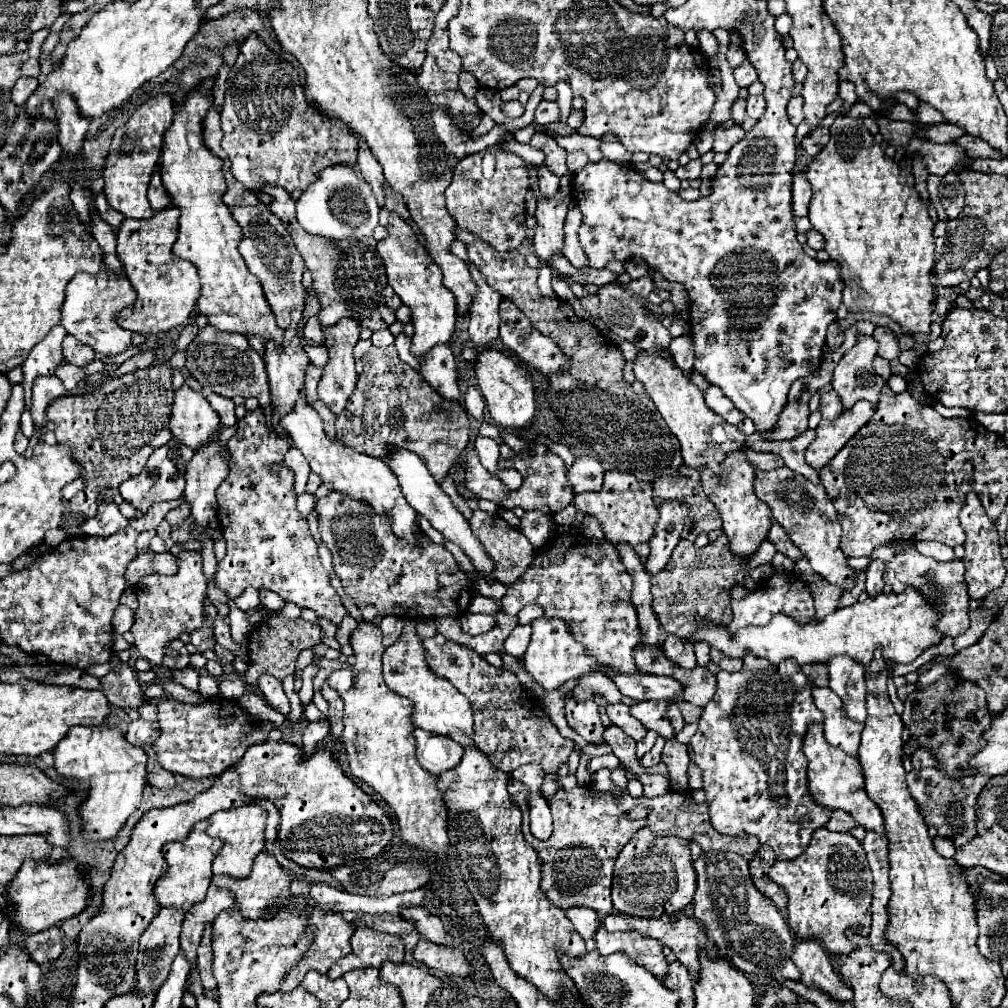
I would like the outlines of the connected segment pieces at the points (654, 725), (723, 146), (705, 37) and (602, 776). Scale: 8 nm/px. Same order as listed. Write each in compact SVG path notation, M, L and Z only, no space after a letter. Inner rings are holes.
M640 701L636 705L630 707L630 713L646 727L656 731L660 737L664 737L666 741L674 739L674 727L668 721L666 715L666 707L668 701Z
M734 125L730 129L720 129L714 137L714 151L730 151L732 145L736 145L738 141L744 139L744 129Z
M700 29L700 31L696 31L696 35L698 35L698 41L700 41L702 51L704 51L708 57L714 57L716 47L718 47L718 41L716 41L714 33L712 33L712 31L704 31L704 29Z
M598 769L596 773L592 773L592 787L598 793L608 793L612 789L612 779L610 779L610 769Z

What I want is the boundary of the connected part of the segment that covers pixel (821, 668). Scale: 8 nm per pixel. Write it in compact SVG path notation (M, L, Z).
M804 665L802 667L804 675L808 677L808 681L816 687L826 687L828 685L828 669L826 665Z

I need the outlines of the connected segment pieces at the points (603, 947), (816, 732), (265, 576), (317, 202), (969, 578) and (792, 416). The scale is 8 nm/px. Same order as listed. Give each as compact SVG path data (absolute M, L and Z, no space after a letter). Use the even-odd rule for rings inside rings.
M600 925L594 935L596 947L600 955L610 955L616 951L624 951L634 963L648 969L654 977L662 979L668 973L668 961L662 955L662 945L650 937L642 937L640 933L606 933Z
M820 723L810 725L804 737L802 751L808 759L808 787L810 787L810 795L814 797L814 801L828 809L846 811L860 827L884 837L886 831L884 831L882 813L864 791L864 777L860 769L860 761L856 757L846 757L846 753L842 753L840 749L830 747L830 743L824 739L824 729Z
M262 407L246 411L246 415L238 419L236 435L230 437L228 449L232 453L230 475L222 481L222 485L216 491L218 521L222 525L222 535L226 541L226 557L218 561L218 571L214 577L216 587L222 593L226 593L228 599L236 599L246 587L256 587L256 589L266 587L278 593L284 601L296 603L298 607L308 607L338 627L342 619L348 615L348 609L344 607L342 599L330 585L330 577L324 571L318 557L318 547L308 531L308 521L302 519L300 513L296 511L294 471L284 465L284 455L288 451L288 445L282 443L280 437L266 425L266 413ZM274 463L282 463L282 469L278 473L270 471L270 465Z
M342 165L318 173L318 181L312 183L296 201L296 219L304 231L334 239L370 237L378 225L378 213L380 209L370 193L370 185L362 181L362 175L356 169L346 169Z
M968 493L964 507L960 511L960 525L966 533L966 541L964 541L964 565L966 565L966 583L968 583L968 595L974 601L980 601L982 597L986 597L988 593L1000 589L1006 569L1004 569L1004 559L1000 555L1000 543L998 543L998 533L996 533L996 525L994 521L990 521L990 517L986 515L982 503L978 501L976 493Z
M824 369L794 381L788 393L788 403L782 409L776 427L772 431L766 431L762 437L768 441L778 441L778 439L794 439L800 433L804 433L808 429L808 415L810 415L808 401L818 389L822 389L830 381L832 373Z

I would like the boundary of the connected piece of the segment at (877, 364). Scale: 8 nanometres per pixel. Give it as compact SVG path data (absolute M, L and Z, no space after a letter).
M876 355L876 357L874 357L874 371L876 371L878 375L882 375L884 381L886 381L886 379L892 375L892 371L890 371L890 361L886 361L884 357Z

